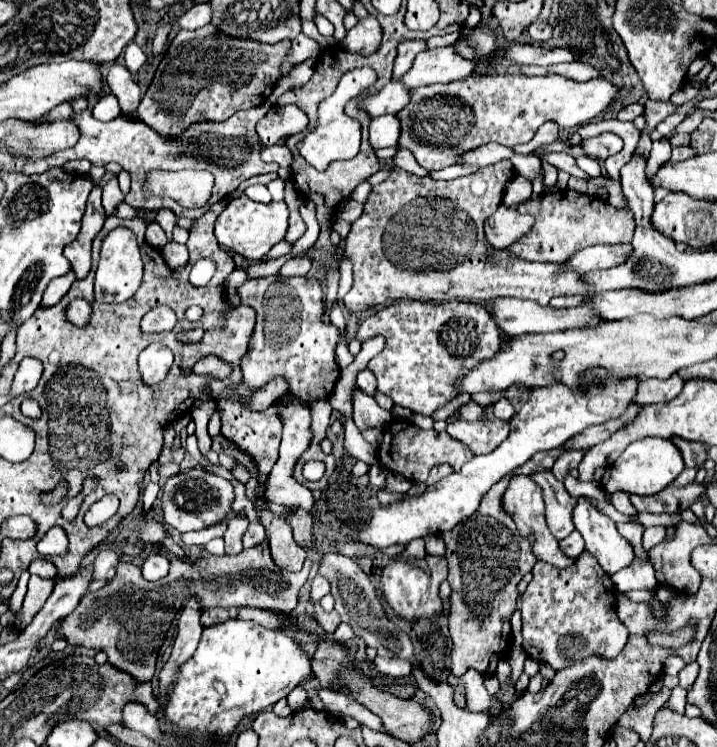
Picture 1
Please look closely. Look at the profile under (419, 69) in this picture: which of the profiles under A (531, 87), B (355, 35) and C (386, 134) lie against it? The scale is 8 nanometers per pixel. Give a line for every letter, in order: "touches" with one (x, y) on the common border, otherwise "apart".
A: touches (446, 82)
B: apart
C: apart

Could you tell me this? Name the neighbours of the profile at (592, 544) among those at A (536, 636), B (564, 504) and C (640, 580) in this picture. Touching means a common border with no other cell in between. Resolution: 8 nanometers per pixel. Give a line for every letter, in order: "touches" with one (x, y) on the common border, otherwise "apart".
A: touches (598, 563)
B: touches (571, 514)
C: touches (625, 567)

